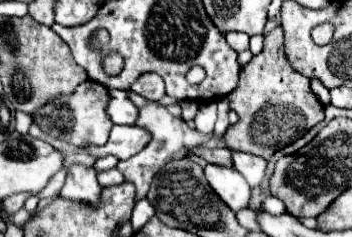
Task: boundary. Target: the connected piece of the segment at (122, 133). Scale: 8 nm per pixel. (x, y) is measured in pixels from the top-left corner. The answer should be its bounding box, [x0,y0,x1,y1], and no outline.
[85,126,151,160]

